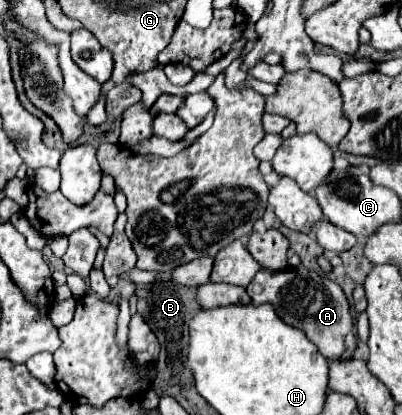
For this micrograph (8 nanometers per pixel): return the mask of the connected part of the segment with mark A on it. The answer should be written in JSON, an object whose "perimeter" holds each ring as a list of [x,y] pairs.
{"perimeter":[[[299,267],[273,273],[261,269],[257,277],[249,283],[247,293],[253,299],[253,305],[269,303],[273,307],[279,307],[275,309],[277,317],[283,319],[287,325],[301,329],[309,337],[309,341],[313,341],[319,347],[321,355],[329,361],[345,361],[353,357],[359,343],[355,317],[351,315],[349,301],[343,289],[321,271]]]}

